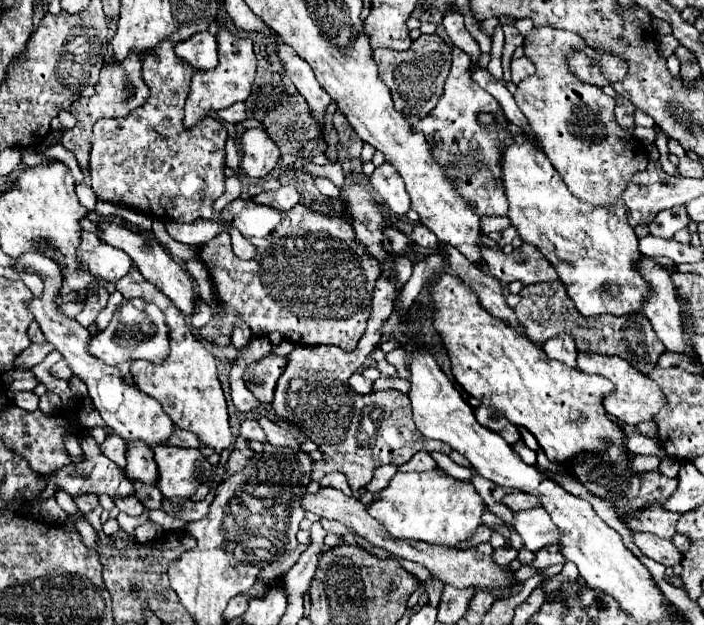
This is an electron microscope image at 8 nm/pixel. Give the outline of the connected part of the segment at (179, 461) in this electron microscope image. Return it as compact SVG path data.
M157 445L155 463L159 473L157 487L165 499L193 497L197 487L207 483L213 475L213 465L199 453L199 449Z

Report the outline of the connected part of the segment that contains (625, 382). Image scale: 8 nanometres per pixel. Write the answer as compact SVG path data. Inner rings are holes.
M579 351L577 353L577 367L581 371L585 371L585 373L601 375L601 377L607 377L609 381L613 381L615 389L603 397L603 407L617 421L623 421L623 423L629 423L629 425L637 425L641 421L653 419L653 415L665 405L665 397L661 395L661 389L657 389L653 379L649 379L647 375L641 375L637 369L633 369L629 363L625 363L625 359L621 359L621 357Z

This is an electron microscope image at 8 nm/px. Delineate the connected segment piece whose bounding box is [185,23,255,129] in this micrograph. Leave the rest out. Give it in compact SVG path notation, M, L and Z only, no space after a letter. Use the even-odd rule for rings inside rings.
M223 23L217 29L217 43L219 43L219 65L213 71L201 71L191 79L191 95L185 105L185 127L191 129L213 111L227 109L237 101L245 101L251 93L253 77L255 77L255 53L253 43L245 35L231 33Z

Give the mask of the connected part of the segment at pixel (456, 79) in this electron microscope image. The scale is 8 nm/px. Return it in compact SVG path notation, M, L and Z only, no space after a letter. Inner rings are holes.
M453 47L453 65L445 83L445 93L431 115L421 119L419 127L431 143L437 161L445 167L445 171L449 171L449 177L455 179L461 195L467 195L467 199L477 205L479 215L507 215L505 193L497 189L501 183L501 147L509 143L507 131L503 129L505 117L499 103L471 79L469 63L469 57L459 47ZM481 111L493 111L497 115L499 121L493 131L485 131L485 127L477 123L477 115Z

